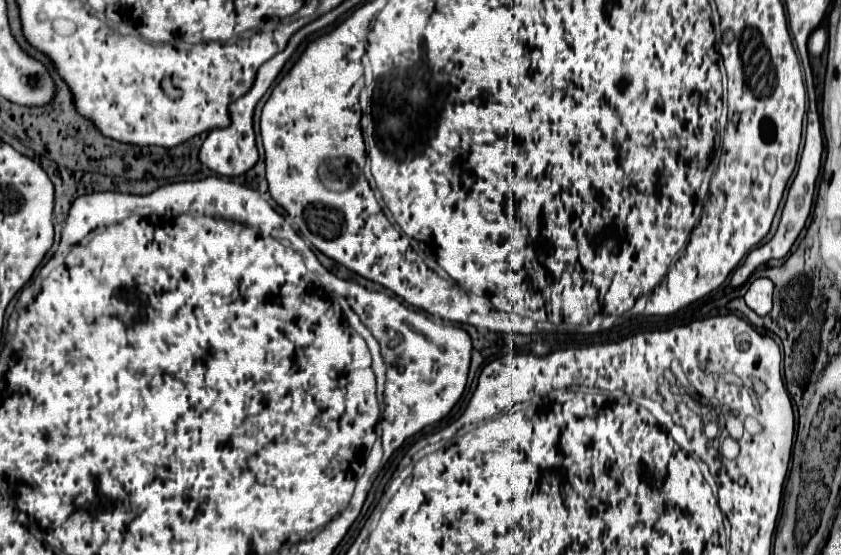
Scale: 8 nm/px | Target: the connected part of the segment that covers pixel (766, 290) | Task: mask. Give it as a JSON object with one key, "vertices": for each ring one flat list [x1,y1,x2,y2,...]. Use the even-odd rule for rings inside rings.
{"vertices":[[757,278,755,282,751,282,745,294,745,302,759,316,769,314,769,310,773,308,773,282,769,278]]}

